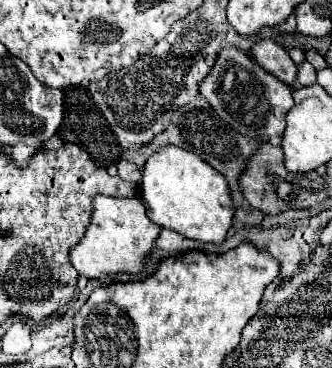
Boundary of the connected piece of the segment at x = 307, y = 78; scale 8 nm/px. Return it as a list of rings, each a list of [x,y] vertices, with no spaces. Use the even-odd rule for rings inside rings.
[[[304,60],[300,66],[298,66],[298,84],[300,86],[310,86],[316,82],[316,70]]]

